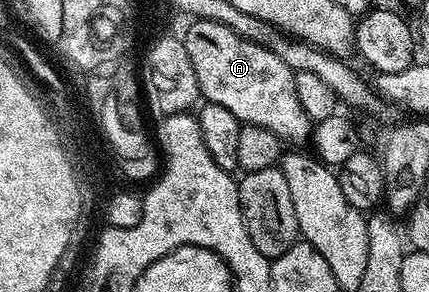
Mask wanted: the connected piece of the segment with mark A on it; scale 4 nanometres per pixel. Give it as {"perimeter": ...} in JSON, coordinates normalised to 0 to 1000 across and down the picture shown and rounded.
{"perimeter":[[[459,65],[445,86],[436,120],[427,127],[427,144],[450,216],[452,253],[459,257],[466,329],[490,356],[520,363],[543,384],[545,401],[564,425],[608,432],[636,452],[655,483],[688,493],[681,497],[688,503],[702,503],[711,486],[718,493],[730,462],[730,418],[692,336],[685,240],[622,164],[562,134],[520,82]]]}

